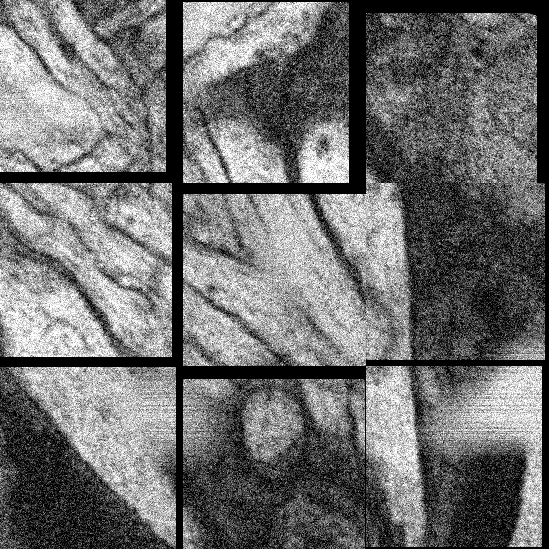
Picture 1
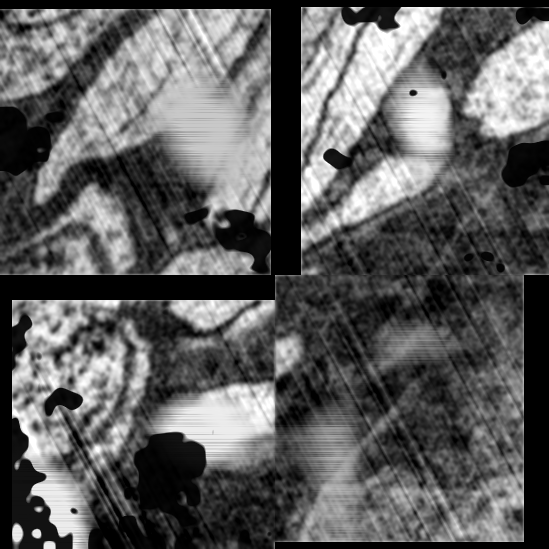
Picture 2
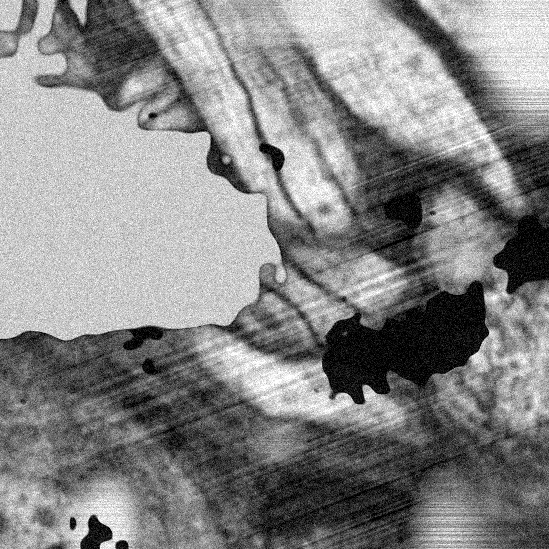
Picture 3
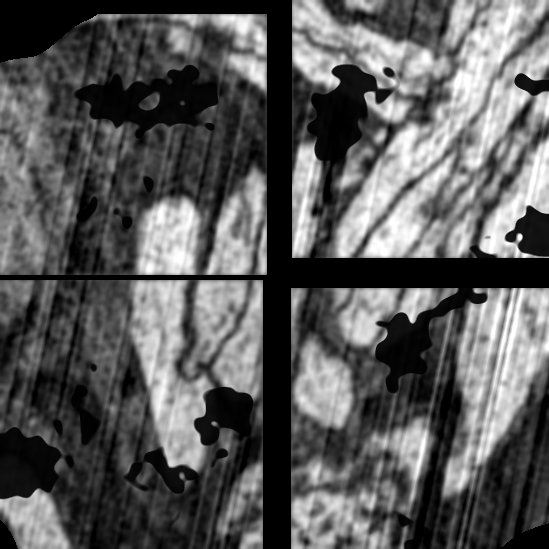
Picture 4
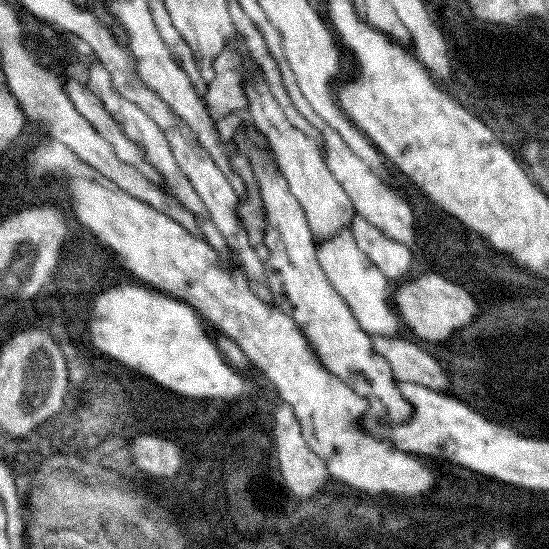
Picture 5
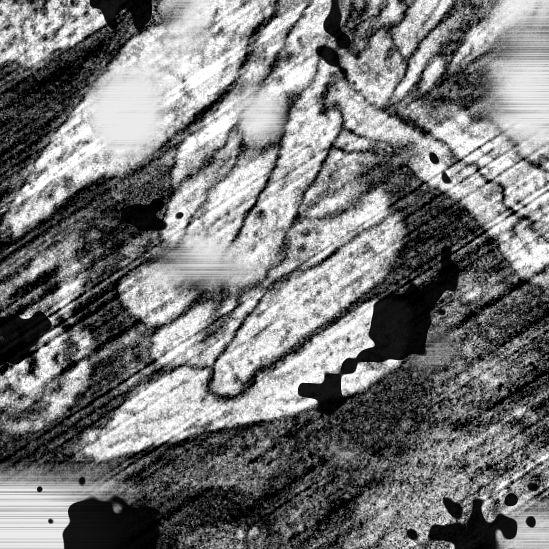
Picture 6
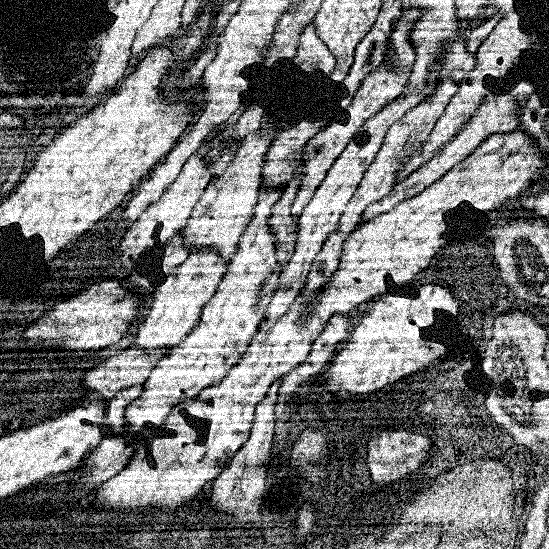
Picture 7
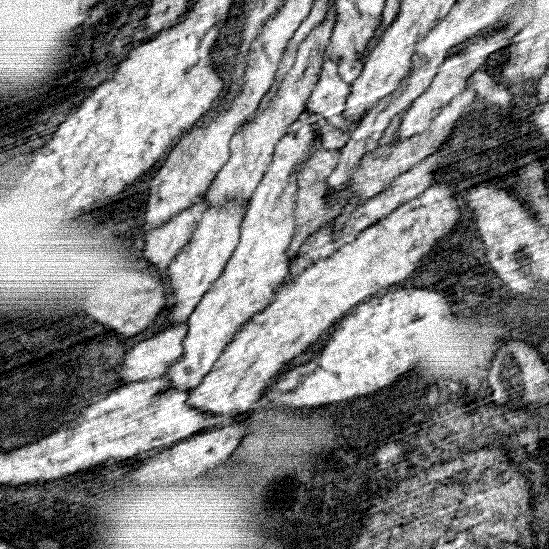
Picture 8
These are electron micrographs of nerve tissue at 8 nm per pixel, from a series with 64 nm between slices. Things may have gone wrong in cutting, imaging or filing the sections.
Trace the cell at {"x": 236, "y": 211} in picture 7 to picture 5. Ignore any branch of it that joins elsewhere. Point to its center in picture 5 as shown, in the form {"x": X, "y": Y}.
{"x": 327, "y": 209}

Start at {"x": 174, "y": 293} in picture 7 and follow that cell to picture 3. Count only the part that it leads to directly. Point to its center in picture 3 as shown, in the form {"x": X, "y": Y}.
{"x": 310, "y": 190}

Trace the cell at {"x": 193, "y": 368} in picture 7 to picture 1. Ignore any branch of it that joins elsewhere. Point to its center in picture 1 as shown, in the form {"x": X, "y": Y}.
{"x": 239, "y": 288}

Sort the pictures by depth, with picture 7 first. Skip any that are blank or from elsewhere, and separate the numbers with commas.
7, 5, 8, 1, 6, 4, 3, 2

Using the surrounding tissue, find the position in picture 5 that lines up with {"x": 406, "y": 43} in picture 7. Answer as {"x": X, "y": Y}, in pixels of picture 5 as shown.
{"x": 142, "y": 43}

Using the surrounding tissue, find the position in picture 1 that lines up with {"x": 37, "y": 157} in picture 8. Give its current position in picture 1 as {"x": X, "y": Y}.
{"x": 109, "y": 488}

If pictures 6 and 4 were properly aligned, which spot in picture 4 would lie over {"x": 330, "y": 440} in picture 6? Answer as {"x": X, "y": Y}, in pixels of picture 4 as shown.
{"x": 88, "y": 300}

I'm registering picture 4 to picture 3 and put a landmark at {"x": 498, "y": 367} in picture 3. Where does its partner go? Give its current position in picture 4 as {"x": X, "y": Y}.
{"x": 301, "y": 530}

